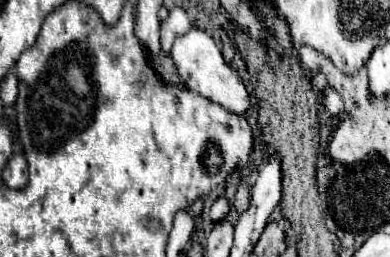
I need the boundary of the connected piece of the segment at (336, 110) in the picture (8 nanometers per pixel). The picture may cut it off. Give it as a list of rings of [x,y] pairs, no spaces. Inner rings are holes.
[[[327,89],[327,91],[325,91],[323,105],[325,105],[325,109],[327,109],[333,117],[341,115],[341,111],[343,111],[343,99],[341,99],[341,95],[335,93],[333,89]]]

